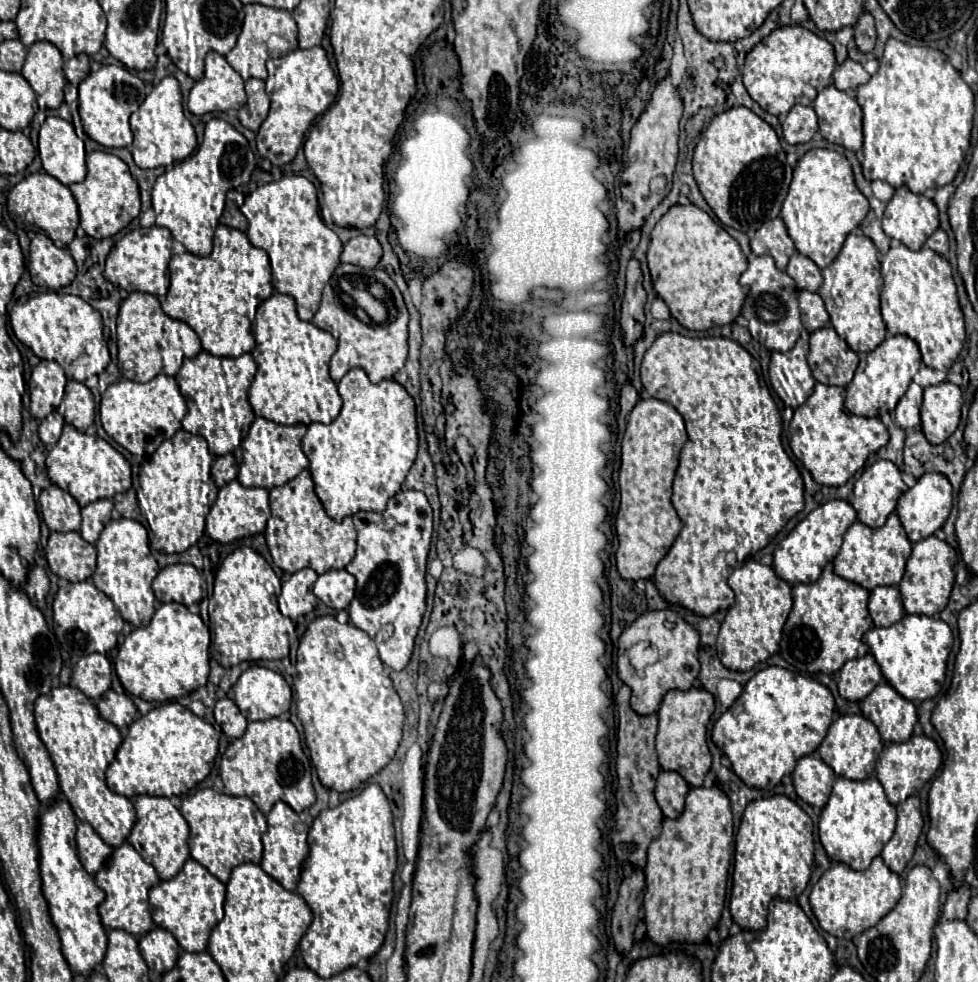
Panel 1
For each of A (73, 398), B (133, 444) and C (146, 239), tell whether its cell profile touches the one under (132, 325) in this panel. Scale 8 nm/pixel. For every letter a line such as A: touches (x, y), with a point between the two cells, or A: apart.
A: apart
B: touches (149, 380)
C: touches (147, 293)

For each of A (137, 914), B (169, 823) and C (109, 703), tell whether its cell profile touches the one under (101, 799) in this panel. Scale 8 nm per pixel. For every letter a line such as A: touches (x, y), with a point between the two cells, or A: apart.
A: touches (119, 844)
B: touches (135, 820)
C: touches (107, 719)

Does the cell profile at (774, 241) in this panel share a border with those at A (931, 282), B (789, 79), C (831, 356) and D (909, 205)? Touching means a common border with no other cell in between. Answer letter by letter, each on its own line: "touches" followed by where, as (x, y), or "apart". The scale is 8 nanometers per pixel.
A: apart
B: apart
C: apart
D: apart

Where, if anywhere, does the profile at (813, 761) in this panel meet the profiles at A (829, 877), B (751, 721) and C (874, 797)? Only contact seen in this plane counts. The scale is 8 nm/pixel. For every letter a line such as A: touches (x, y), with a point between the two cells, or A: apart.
A: apart
B: touches (799, 760)
C: touches (829, 795)

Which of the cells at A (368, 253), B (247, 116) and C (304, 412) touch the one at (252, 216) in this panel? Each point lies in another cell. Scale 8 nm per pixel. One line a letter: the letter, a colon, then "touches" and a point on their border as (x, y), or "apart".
A: touches (341, 253)
B: apart
C: touches (295, 305)

